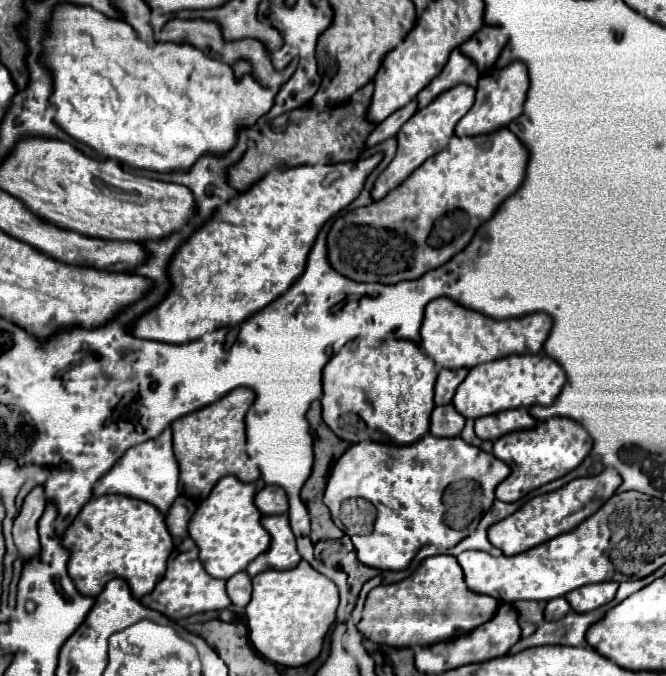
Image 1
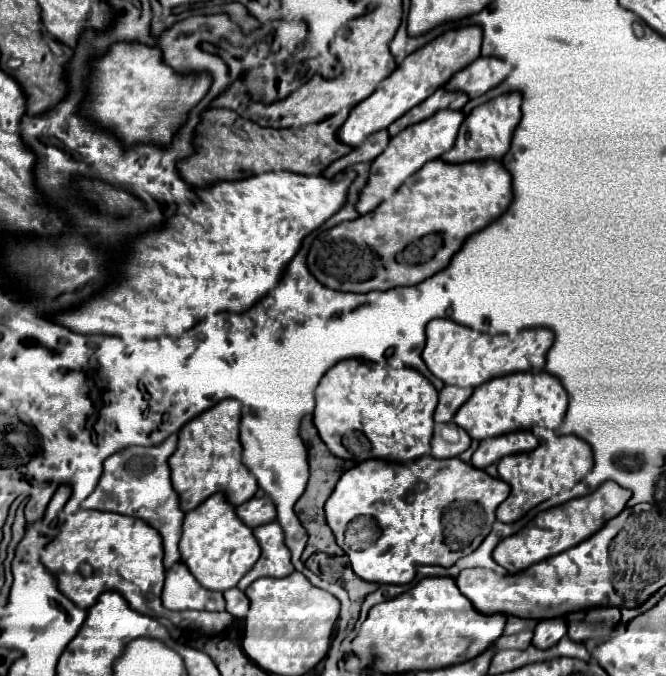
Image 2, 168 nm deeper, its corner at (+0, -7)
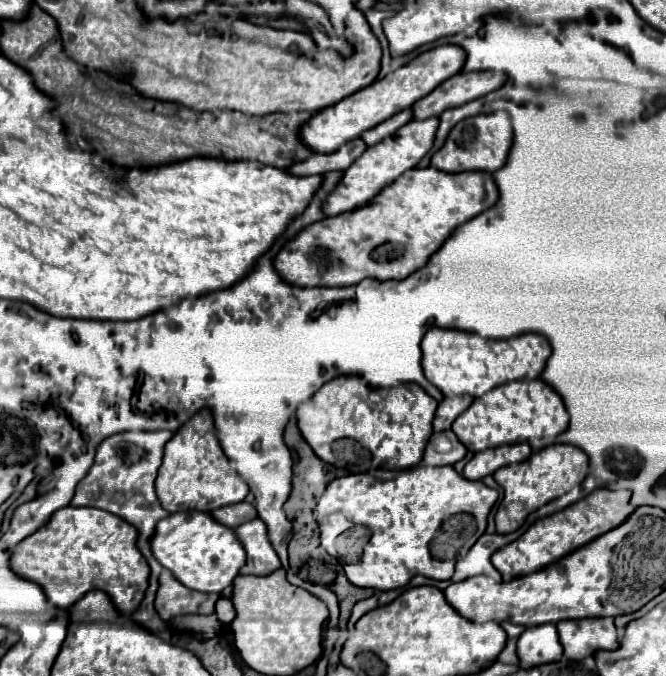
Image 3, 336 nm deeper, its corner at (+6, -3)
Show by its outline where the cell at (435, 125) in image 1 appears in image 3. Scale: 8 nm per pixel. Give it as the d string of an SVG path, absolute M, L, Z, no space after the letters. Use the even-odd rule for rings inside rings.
M426 118L426 120L412 120L404 124L394 136L388 136L386 140L378 142L376 146L370 146L346 172L342 182L336 186L336 190L328 196L324 212L328 216L338 216L348 210L356 210L364 204L368 204L382 188L392 184L400 174L414 168L434 146L436 130L440 120L438 118Z

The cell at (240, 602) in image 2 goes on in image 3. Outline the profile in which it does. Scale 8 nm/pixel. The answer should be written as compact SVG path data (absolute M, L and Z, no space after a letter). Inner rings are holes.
M220 598L220 600L216 602L216 616L218 616L218 620L220 620L222 624L230 624L230 622L234 620L236 610L234 610L234 604L232 604L230 598Z

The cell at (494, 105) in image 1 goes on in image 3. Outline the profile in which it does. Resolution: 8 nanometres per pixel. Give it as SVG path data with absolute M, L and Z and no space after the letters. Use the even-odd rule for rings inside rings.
M494 112L494 114L478 114L458 122L448 140L440 150L434 152L430 166L444 170L444 172L464 172L464 170L486 170L494 172L500 164L506 162L508 150L512 146L512 120L508 112Z

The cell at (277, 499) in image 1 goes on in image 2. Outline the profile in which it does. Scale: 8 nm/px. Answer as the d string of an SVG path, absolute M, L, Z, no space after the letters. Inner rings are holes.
M268 496L250 498L248 502L236 506L236 512L238 512L238 518L242 518L242 522L246 522L246 526L250 526L250 528L276 520L276 510Z

